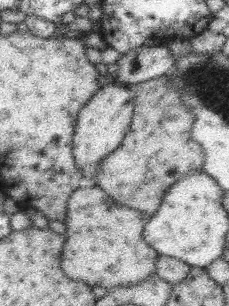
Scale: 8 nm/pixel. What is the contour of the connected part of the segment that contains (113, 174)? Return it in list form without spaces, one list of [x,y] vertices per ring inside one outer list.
[[[167,77],[129,85],[128,88],[134,92],[134,113],[129,131],[125,134],[125,144],[103,157],[94,180],[97,187],[102,188],[120,205],[153,214],[159,208],[159,200],[163,198],[165,190],[173,182],[197,170],[203,171],[201,166],[205,156],[201,145],[191,140],[194,114],[182,103],[178,88],[168,82]]]

